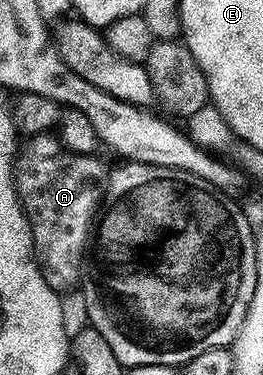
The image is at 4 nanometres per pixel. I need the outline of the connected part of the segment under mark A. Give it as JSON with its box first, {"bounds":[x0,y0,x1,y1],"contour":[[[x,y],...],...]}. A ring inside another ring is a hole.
{"bounds":[16,132,108,294],"contour":[[[42,132],[38,136],[29,137],[25,143],[16,156],[18,198],[22,201],[26,221],[30,224],[34,254],[41,267],[42,277],[54,292],[66,294],[69,288],[77,289],[82,283],[88,251],[86,243],[92,240],[92,229],[103,207],[104,193],[108,187],[108,164],[101,160],[101,155],[72,151],[57,134]]]}

